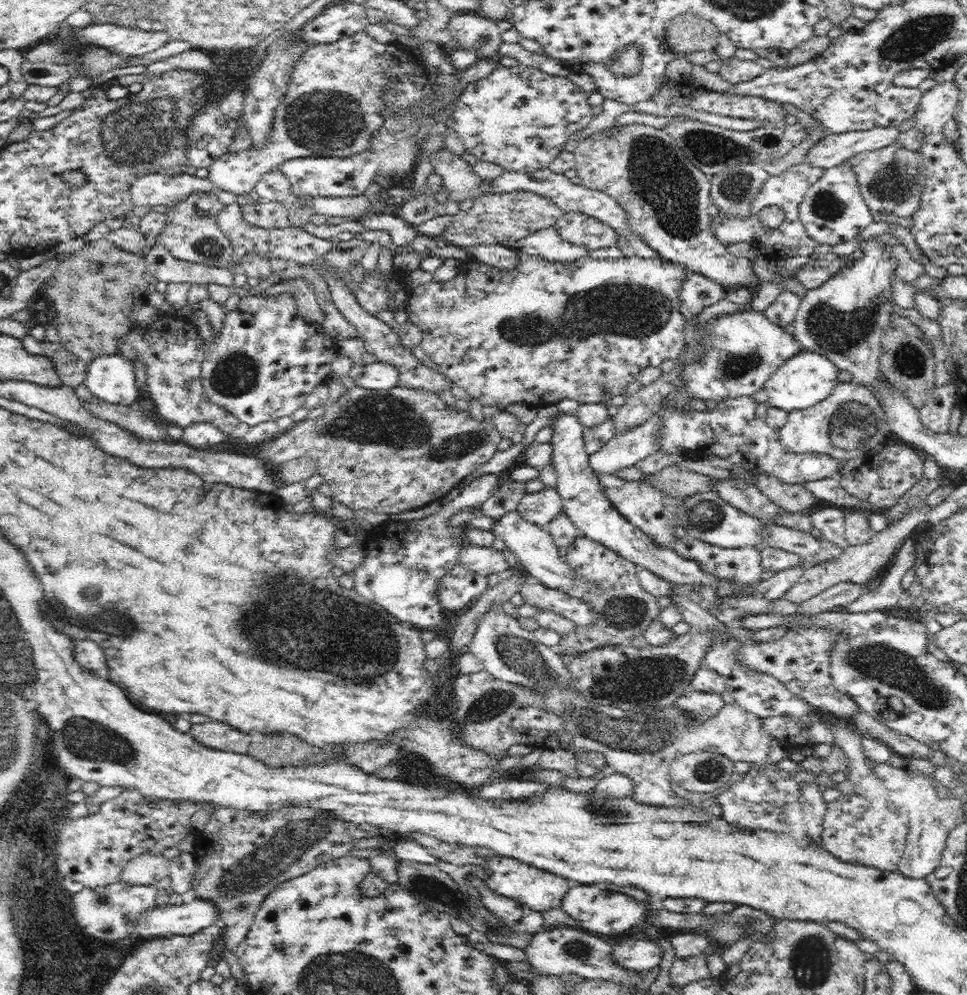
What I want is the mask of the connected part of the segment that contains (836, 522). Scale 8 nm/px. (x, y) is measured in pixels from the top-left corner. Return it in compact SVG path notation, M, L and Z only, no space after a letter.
M820 504L811 509L808 514L812 519L813 527L822 533L822 538L834 542L834 545L846 546L842 533L845 515L841 508L832 505L825 507Z

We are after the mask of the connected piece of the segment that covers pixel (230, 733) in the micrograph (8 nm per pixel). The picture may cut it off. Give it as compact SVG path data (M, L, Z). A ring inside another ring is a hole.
M222 722L193 724L189 733L204 746L221 751L246 753L251 743L249 733L234 730L234 728L230 728L228 724L222 724Z

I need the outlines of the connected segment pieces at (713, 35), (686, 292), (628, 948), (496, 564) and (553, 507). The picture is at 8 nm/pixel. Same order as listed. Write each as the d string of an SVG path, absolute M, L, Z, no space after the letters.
M690 12L676 16L664 27L665 41L672 53L714 52L720 34L712 22Z
M685 270L685 277L680 288L680 300L683 311L688 315L700 314L706 306L716 304L725 298L727 289L721 284L706 278L700 273Z
M626 938L621 943L612 943L611 955L622 969L642 973L658 967L663 953L657 941Z
M469 544L460 550L459 564L466 570L485 577L510 569L502 551Z
M544 488L536 493L527 493L518 504L517 512L530 523L547 528L563 513L563 503L556 488Z

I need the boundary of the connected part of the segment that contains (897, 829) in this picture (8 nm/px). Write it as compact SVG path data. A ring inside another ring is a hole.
M841 793L837 799L827 803L821 826L823 827L821 834L823 847L840 860L867 867L876 867L883 871L896 871L898 869L908 834L908 813L903 808L898 808L890 802L883 805L876 800L868 802L868 798L864 798L864 796L856 796L856 794L844 796L844 793Z

